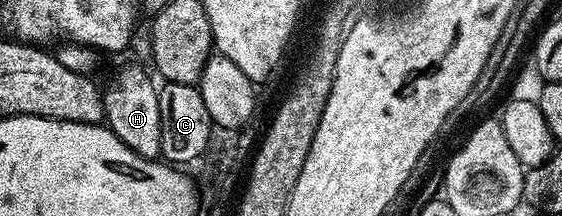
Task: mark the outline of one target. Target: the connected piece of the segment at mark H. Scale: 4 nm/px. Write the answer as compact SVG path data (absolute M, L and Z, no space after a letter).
M126 66L107 86L104 86L102 103L106 109L105 125L132 152L145 158L157 159L160 148L160 104L159 87L154 86L155 79L146 75L142 66Z

